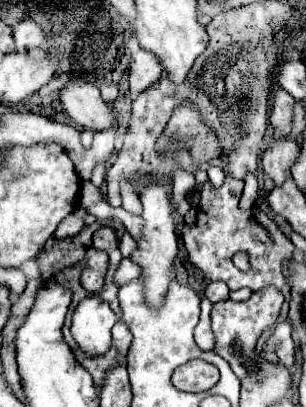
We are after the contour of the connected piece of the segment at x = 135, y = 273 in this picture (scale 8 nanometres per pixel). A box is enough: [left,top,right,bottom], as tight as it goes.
[114,259,141,285]

